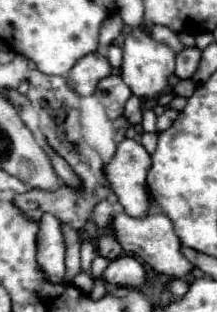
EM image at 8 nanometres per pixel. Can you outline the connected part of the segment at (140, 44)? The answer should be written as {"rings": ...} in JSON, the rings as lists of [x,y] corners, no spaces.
{"rings":[[[133,28],[125,36],[125,44],[123,44],[123,66],[121,66],[123,82],[131,88],[135,96],[143,96],[143,98],[159,96],[161,92],[167,90],[167,80],[175,70],[175,56],[177,54],[167,44],[157,42],[149,34],[149,30]]]}

